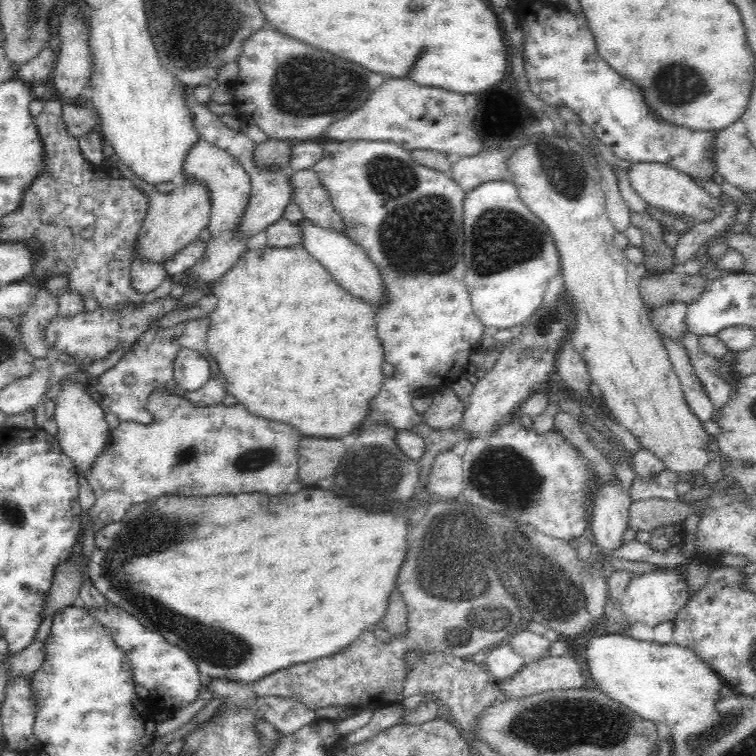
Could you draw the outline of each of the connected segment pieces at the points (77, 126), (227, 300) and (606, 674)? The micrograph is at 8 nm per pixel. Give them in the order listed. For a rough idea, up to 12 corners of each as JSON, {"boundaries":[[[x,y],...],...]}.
{"boundaries":[[[87,98],[64,104],[62,119],[78,138],[96,130],[100,113]],[[303,246],[212,282],[230,400],[344,438],[384,378],[376,311]],[[594,636],[590,686],[673,744],[720,726],[725,682],[692,647]]]}

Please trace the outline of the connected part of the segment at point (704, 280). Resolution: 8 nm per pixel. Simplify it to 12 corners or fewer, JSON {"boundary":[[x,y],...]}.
{"boundary":[[682,270],[641,276],[647,307],[676,300],[692,304],[708,276]]}

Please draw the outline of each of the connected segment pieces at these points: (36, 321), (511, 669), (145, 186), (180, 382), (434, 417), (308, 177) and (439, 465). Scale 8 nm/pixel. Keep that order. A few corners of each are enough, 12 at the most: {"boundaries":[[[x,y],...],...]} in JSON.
{"boundaries":[[[39,284],[36,301],[16,317],[32,357],[50,357],[41,328],[58,312],[58,294]],[[510,645],[487,650],[482,665],[514,678],[528,661]],[[120,161],[112,167],[143,191],[148,208],[138,256],[165,261],[198,239],[210,187],[184,177],[158,191]],[[180,347],[171,360],[175,384],[186,391],[210,380],[208,359]],[[451,386],[433,395],[424,414],[430,427],[448,428],[462,420],[468,401]],[[312,168],[291,176],[294,200],[312,224],[346,234]],[[452,449],[434,458],[429,494],[461,498],[463,458]]]}

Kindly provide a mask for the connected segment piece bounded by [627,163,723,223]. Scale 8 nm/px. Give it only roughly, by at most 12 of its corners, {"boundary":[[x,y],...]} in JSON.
{"boundary":[[660,163],[627,175],[650,205],[702,223],[723,207],[692,177]]}

